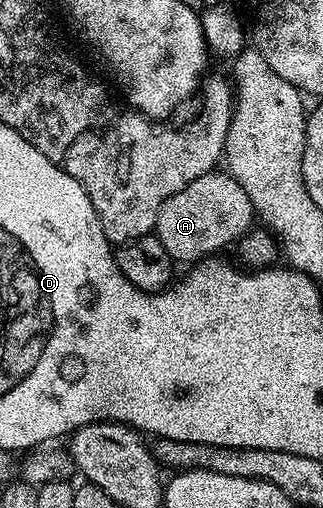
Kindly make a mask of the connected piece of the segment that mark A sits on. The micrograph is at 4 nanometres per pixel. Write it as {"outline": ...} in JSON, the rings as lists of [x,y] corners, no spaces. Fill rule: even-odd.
{"outline":[[[215,170],[200,174],[200,178],[188,182],[180,194],[172,194],[172,198],[160,206],[153,235],[158,237],[174,261],[197,262],[221,253],[221,248],[228,247],[230,243],[231,247],[255,224],[256,213],[248,194],[244,194],[244,186],[240,186],[229,172]]]}

